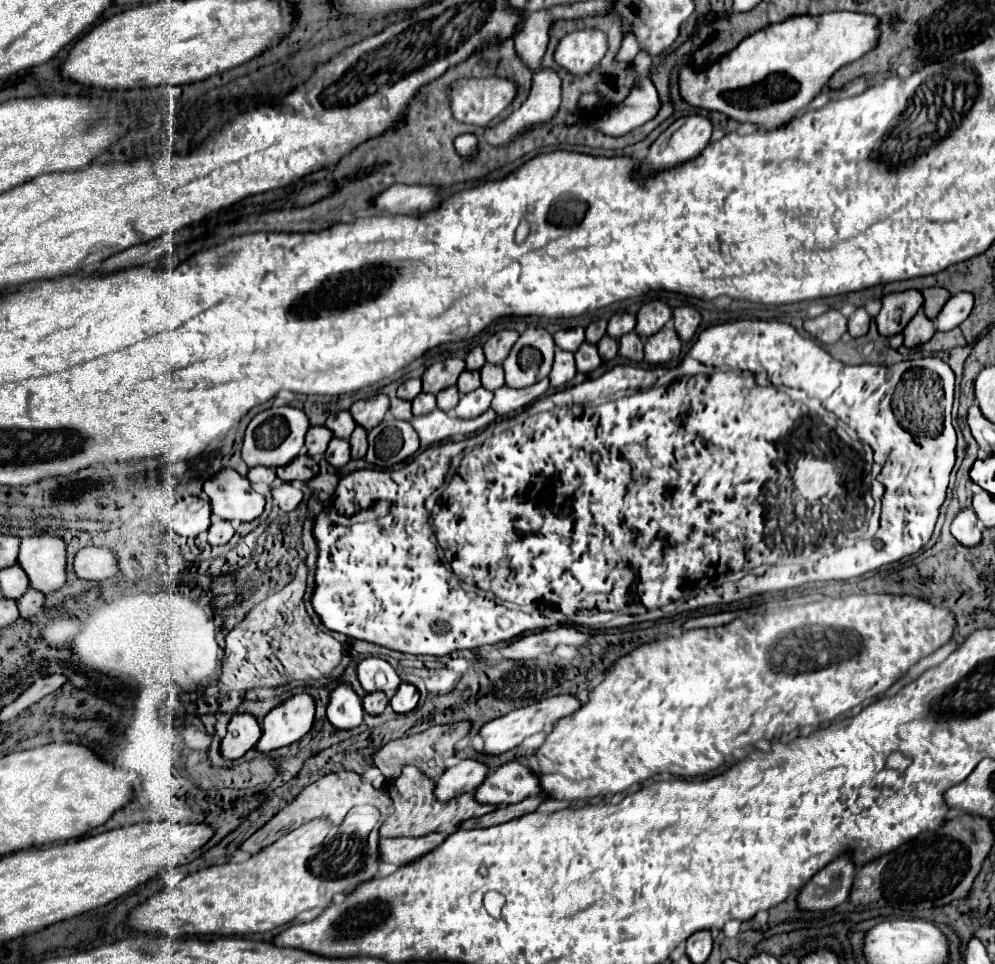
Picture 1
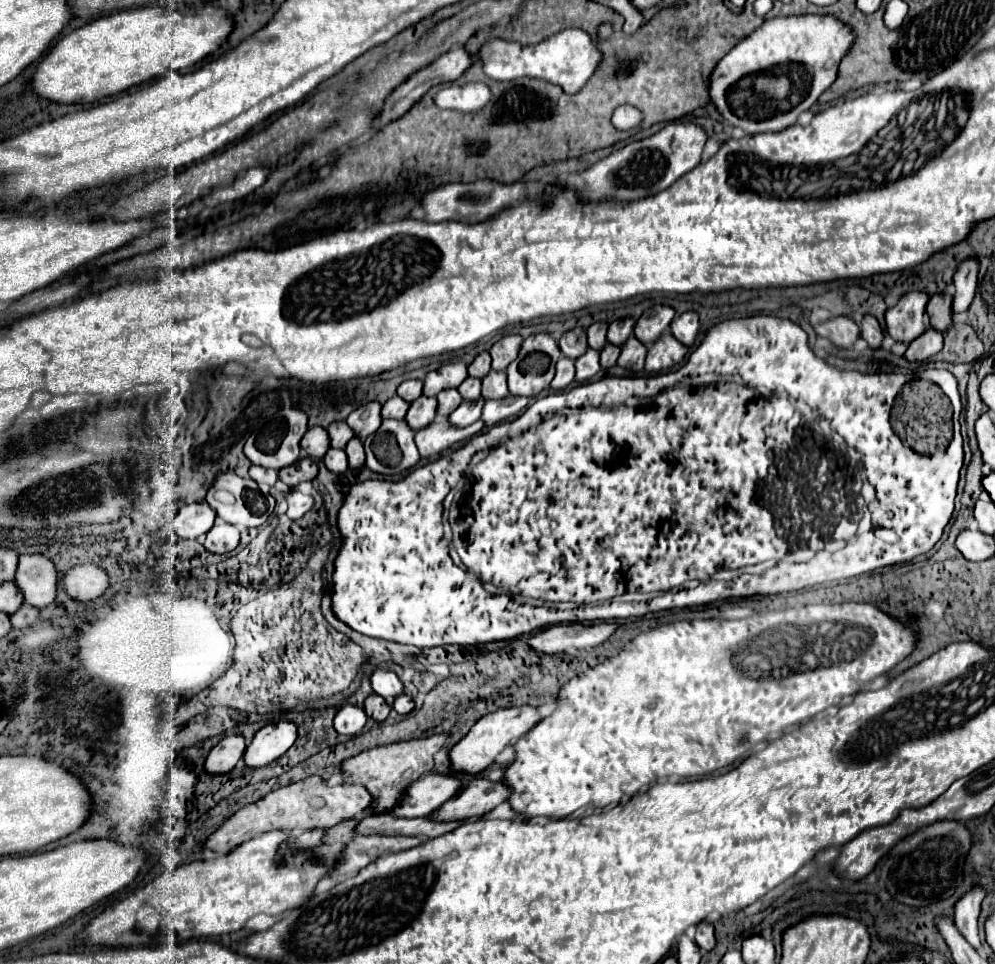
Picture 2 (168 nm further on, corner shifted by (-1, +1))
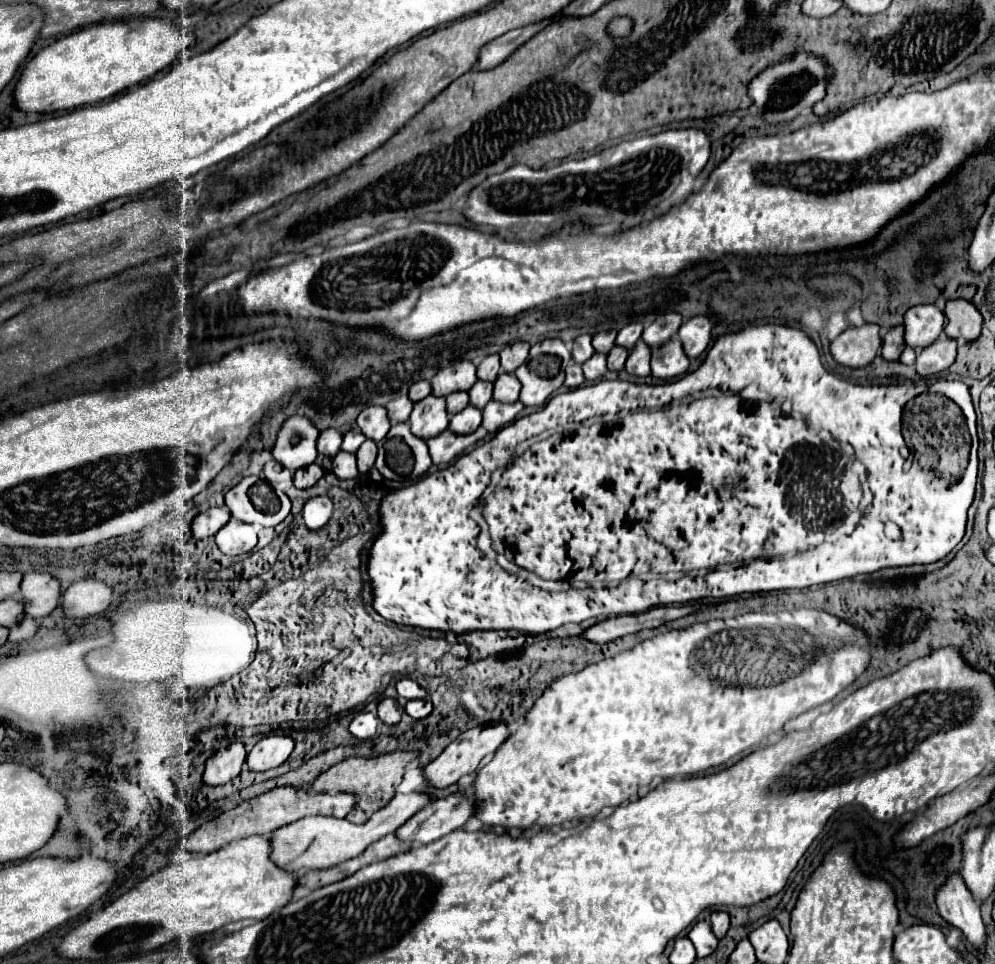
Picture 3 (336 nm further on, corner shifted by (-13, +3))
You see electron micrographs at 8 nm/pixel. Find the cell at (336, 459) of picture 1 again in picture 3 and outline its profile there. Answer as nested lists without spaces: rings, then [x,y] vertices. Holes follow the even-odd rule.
[[[339,451],[339,453],[333,457],[333,473],[335,473],[337,479],[341,479],[341,481],[355,479],[355,477],[359,475],[357,463],[355,463],[355,455],[353,455],[353,453],[345,453],[345,451]]]

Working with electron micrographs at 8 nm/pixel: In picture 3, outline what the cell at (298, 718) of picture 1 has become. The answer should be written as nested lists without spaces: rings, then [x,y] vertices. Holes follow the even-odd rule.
[[[265,735],[247,755],[249,771],[267,771],[287,761],[293,751],[293,739],[285,735]]]

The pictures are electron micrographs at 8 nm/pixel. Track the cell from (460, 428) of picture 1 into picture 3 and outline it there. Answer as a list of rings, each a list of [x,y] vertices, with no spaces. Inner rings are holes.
[[[479,427],[477,431],[467,433],[467,435],[459,435],[459,433],[453,433],[453,431],[445,429],[437,437],[429,439],[427,447],[429,447],[433,463],[435,465],[445,465],[445,463],[453,461],[457,455],[461,455],[465,449],[475,445],[477,441],[481,441],[485,435],[487,435],[487,431],[483,427]]]

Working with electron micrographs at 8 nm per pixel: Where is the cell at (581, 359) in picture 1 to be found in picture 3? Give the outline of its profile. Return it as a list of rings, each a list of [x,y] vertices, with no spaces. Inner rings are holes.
[[[593,353],[591,359],[583,363],[583,375],[587,381],[599,381],[607,373],[607,355]]]

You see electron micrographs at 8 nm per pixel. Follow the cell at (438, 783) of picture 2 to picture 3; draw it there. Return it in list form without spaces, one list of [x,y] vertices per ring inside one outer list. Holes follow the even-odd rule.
[[[397,793],[389,801],[389,805],[375,811],[361,825],[349,823],[347,819],[337,819],[337,817],[303,817],[301,821],[289,823],[271,833],[269,837],[271,861],[289,873],[303,873],[309,869],[329,869],[333,865],[339,865],[347,859],[361,855],[373,841],[379,841],[381,837],[393,833],[427,803],[429,803],[429,797],[423,793],[407,793],[407,795]]]

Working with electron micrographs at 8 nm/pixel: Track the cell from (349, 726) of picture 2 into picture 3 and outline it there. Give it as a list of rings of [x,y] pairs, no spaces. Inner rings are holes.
[[[359,713],[353,721],[351,721],[351,733],[361,739],[361,741],[367,741],[367,739],[373,739],[375,737],[375,731],[377,731],[377,715],[373,713]]]

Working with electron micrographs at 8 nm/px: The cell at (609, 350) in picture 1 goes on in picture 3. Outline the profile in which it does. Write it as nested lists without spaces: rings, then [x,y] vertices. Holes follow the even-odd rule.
[[[615,345],[615,347],[609,351],[609,355],[607,355],[607,367],[609,367],[609,371],[621,371],[621,369],[625,367],[627,355],[629,355],[629,353],[627,353],[623,347]]]

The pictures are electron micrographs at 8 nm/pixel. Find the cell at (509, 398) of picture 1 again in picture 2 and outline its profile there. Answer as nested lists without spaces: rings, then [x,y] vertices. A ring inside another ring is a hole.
[[[507,395],[503,399],[493,399],[487,401],[483,407],[483,421],[487,427],[497,425],[503,419],[509,419],[513,415],[517,415],[519,411],[523,411],[527,405],[531,403],[531,397],[517,397],[517,395]]]

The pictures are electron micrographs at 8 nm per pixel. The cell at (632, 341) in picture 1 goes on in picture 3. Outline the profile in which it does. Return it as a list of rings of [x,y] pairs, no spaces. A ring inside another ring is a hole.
[[[637,341],[635,349],[629,353],[627,357],[627,363],[625,363],[625,371],[629,375],[637,375],[637,377],[647,377],[651,375],[651,369],[649,369],[649,359],[651,359],[651,349],[643,343],[643,341]]]

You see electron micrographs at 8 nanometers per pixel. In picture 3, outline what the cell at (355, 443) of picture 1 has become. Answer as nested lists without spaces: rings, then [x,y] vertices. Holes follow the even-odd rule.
[[[367,439],[367,441],[359,447],[359,451],[357,451],[357,467],[359,467],[359,473],[365,475],[365,473],[373,467],[375,457],[377,457],[377,447],[375,447],[373,441]]]

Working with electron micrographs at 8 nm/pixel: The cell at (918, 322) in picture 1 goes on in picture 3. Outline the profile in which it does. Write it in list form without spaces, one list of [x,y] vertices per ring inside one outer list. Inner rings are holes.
[[[943,335],[933,345],[925,347],[917,355],[915,371],[921,377],[941,373],[941,371],[945,371],[945,369],[949,369],[953,365],[955,357],[957,357],[957,341],[953,341],[953,339],[949,339],[949,337]]]

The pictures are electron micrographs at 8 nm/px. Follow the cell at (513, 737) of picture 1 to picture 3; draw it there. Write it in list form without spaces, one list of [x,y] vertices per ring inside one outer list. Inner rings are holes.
[[[491,723],[491,725],[485,725],[485,727],[475,727],[475,729],[469,729],[465,733],[461,733],[453,743],[449,743],[443,753],[433,759],[431,763],[427,763],[425,767],[421,767],[421,773],[423,773],[423,779],[427,781],[429,787],[435,787],[435,789],[445,789],[453,783],[457,783],[463,775],[467,773],[475,773],[481,765],[481,759],[485,755],[491,755],[497,751],[497,747],[509,737],[509,729],[505,727],[505,723]]]

